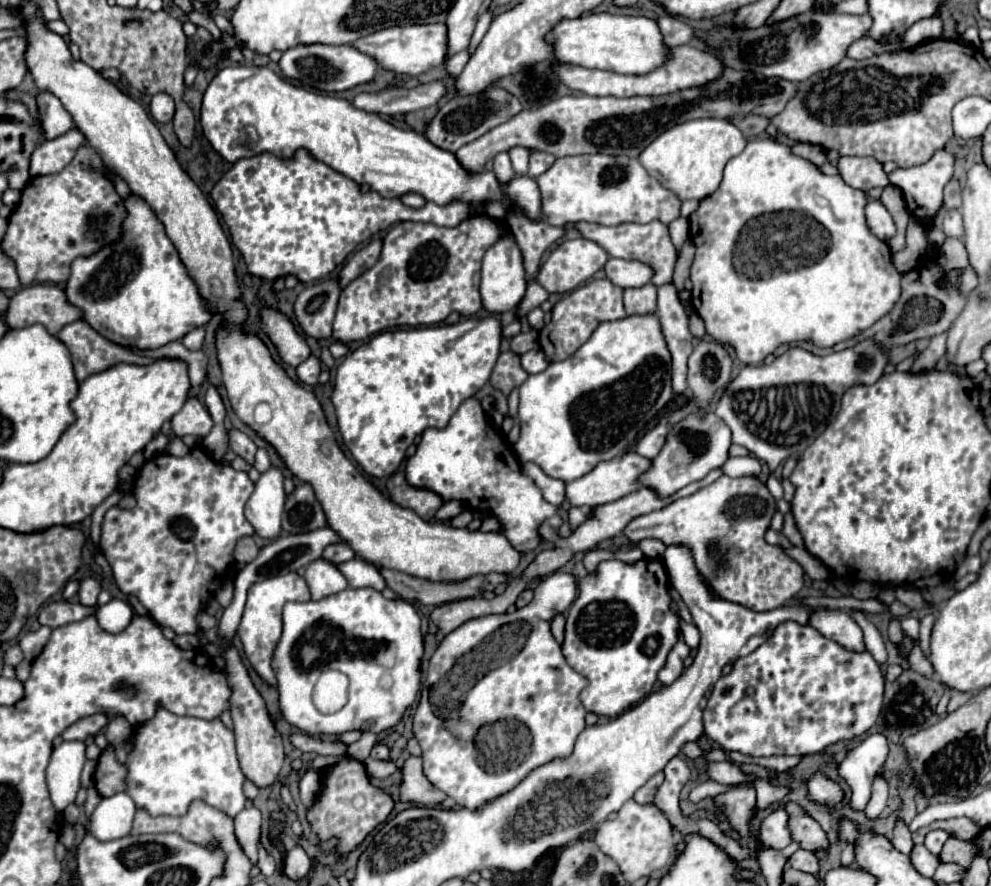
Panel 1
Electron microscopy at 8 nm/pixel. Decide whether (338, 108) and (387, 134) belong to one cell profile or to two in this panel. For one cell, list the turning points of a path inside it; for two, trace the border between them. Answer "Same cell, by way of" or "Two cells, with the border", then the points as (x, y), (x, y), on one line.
Same cell, by way of (376, 121)

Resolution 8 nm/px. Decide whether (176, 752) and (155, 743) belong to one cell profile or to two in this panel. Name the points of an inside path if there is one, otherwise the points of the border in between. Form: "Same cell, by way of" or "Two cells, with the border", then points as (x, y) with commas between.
Same cell, by way of (166, 741)

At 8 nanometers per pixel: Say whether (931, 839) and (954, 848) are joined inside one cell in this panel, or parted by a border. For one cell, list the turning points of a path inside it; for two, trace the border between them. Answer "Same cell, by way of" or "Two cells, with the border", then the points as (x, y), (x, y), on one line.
Two cells, with the border (939, 855), (942, 851), (942, 848), (944, 847), (944, 844), (948, 841), (948, 838), (951, 837)

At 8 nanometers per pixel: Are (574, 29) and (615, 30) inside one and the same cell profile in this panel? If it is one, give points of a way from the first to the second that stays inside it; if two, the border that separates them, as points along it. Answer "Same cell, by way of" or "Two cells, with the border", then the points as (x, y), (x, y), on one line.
Same cell, by way of (592, 29)

